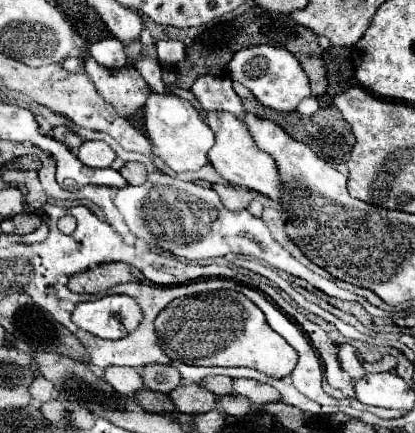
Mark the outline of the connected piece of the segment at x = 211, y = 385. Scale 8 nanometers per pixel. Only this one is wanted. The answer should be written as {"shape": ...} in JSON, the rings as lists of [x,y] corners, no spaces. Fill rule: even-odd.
{"shape":[[[213,375],[213,377],[205,377],[201,381],[201,387],[205,387],[207,391],[211,391],[213,395],[221,397],[221,395],[229,395],[229,387],[231,387],[231,377],[225,377],[225,375]]]}

